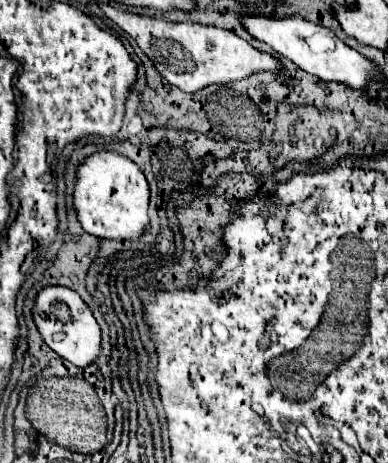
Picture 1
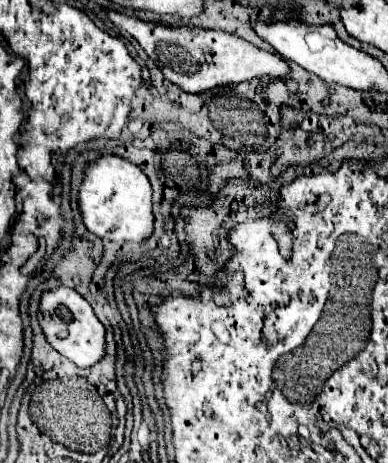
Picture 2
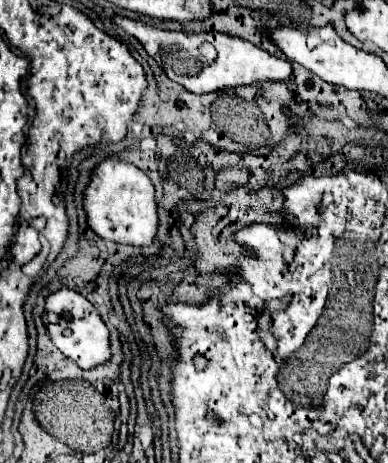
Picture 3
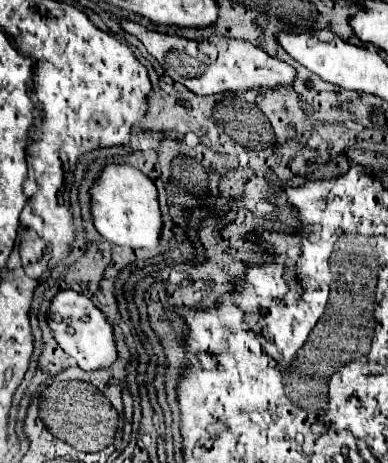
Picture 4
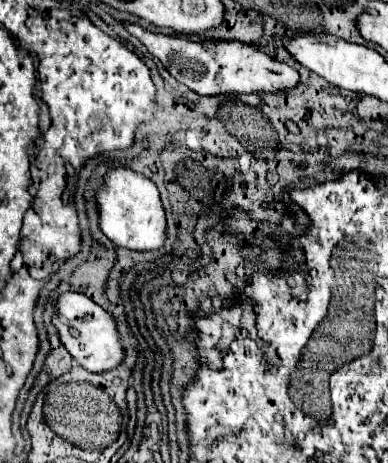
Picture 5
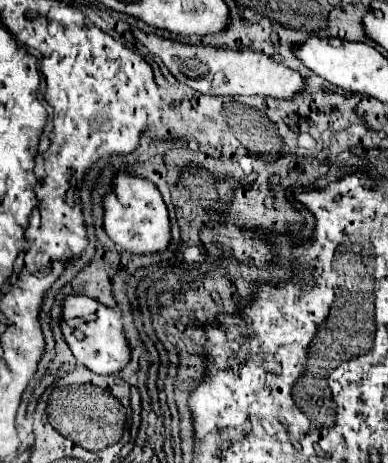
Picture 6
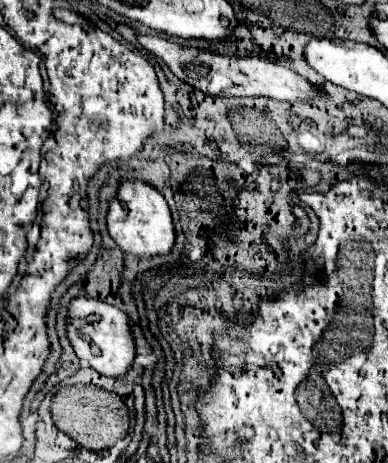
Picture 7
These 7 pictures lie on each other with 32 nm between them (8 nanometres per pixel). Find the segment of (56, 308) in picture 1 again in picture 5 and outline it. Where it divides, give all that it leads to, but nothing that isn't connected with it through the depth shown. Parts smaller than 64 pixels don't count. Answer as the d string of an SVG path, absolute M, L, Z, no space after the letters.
M68 292L60 296L58 318L54 320L54 326L58 328L60 340L68 348L68 352L74 356L74 360L78 360L78 364L90 372L98 372L98 374L110 372L118 368L126 358L116 318L112 316L112 312L104 310L102 306L98 306L94 300L90 300L84 294Z

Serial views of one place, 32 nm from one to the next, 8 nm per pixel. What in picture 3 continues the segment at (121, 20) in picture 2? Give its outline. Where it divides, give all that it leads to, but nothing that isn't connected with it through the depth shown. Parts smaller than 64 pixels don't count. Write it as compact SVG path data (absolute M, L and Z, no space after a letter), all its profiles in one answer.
M116 16L114 22L128 32L130 36L138 38L140 44L146 48L146 52L162 66L162 70L166 72L166 76L172 82L178 82L180 86L184 86L186 90L194 92L194 94L210 94L216 90L226 90L226 88L238 88L238 86L250 86L254 84L264 84L264 82L290 82L292 76L292 66L286 60L280 60L276 56L270 56L266 50L242 40L242 38L232 38L232 36L224 36L224 34L184 34L184 32L168 32L168 30L160 30L148 24L142 24L138 20L130 20L130 18L122 18Z

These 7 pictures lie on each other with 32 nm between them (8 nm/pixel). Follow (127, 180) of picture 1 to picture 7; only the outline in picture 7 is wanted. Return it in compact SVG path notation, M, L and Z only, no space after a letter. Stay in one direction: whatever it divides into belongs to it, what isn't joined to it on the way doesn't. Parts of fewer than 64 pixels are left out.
M122 182L120 200L110 202L108 210L108 230L114 242L126 252L140 258L164 256L172 252L176 244L176 230L172 222L172 212L164 196L144 182Z

